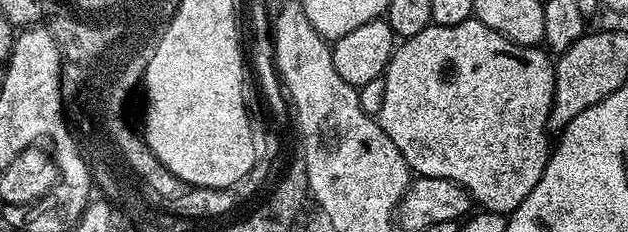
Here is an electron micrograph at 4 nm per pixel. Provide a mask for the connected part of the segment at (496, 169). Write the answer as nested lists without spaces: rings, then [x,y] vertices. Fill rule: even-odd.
[[[473,16],[451,26],[428,25],[424,28],[424,32],[416,32],[416,36],[405,39],[391,54],[383,77],[383,106],[376,115],[376,121],[388,136],[388,140],[392,140],[396,148],[400,148],[404,160],[415,175],[452,180],[463,186],[477,205],[479,202],[478,206],[483,211],[509,216],[522,203],[524,196],[528,196],[528,192],[536,188],[546,167],[546,160],[550,156],[551,147],[546,146],[546,130],[548,131],[550,107],[554,104],[554,62],[549,56],[551,57],[545,49],[538,46],[521,46],[500,36]]]

